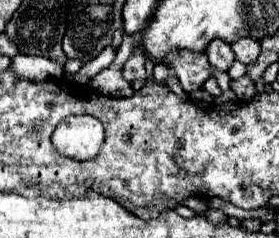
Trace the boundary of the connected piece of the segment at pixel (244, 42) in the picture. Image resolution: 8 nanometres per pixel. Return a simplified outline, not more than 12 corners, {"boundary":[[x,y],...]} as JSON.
{"boundary":[[239,38],[231,44],[235,58],[251,64],[259,56],[259,42]]}

